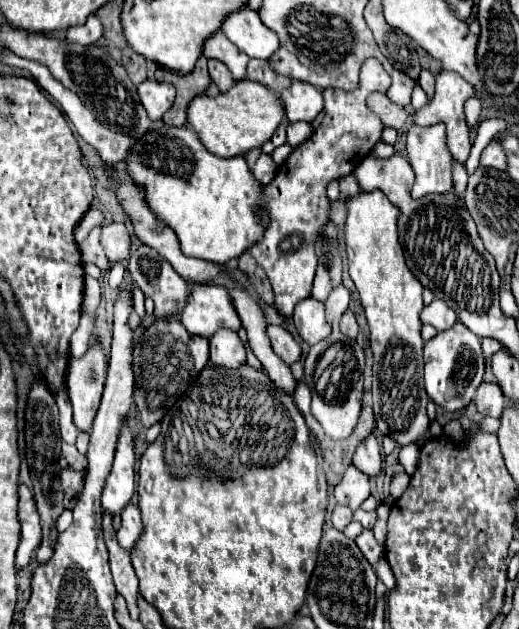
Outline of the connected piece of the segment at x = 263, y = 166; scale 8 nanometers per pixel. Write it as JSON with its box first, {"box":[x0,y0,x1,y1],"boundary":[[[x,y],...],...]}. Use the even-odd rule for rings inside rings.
{"box":[253,154,277,186],"boundary":[[[261,154],[259,160],[257,160],[257,164],[253,166],[253,174],[255,174],[255,178],[257,178],[261,184],[267,186],[267,184],[273,182],[273,178],[275,178],[275,174],[277,174],[277,164],[273,162],[271,156]]]}

